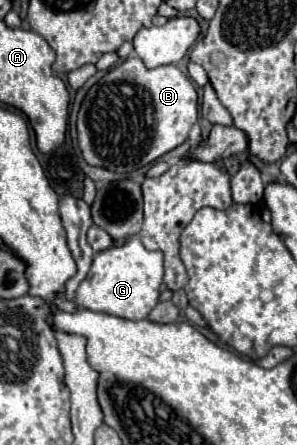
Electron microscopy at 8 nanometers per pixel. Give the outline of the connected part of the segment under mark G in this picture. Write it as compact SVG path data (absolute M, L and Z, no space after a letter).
M137 236L127 238L121 246L97 252L87 278L79 284L75 302L93 312L105 312L127 320L143 320L159 302L159 286L163 282L163 254L147 250Z

